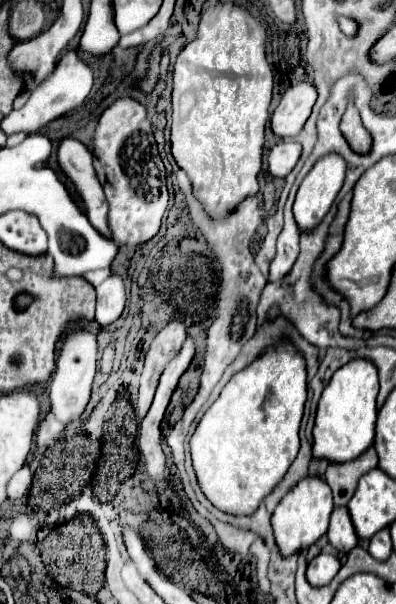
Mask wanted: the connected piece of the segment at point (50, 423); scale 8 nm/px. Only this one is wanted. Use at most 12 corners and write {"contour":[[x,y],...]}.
{"contour":[[48,413],[40,419],[34,435],[36,449],[52,443],[64,425]]}

